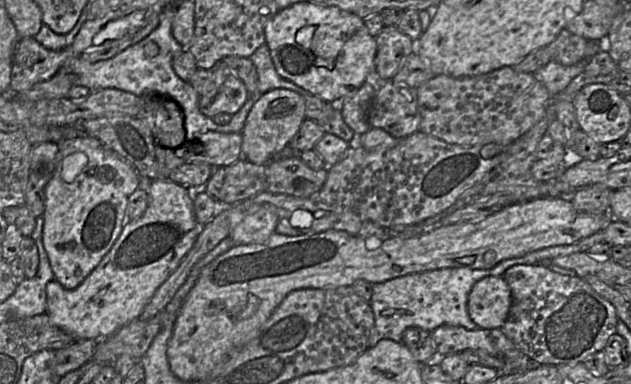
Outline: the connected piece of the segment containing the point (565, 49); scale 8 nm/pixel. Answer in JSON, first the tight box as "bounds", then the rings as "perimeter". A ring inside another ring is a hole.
{"bounds":[546,28,599,66],"perimeter":[[[563,28],[546,48],[551,60],[568,66],[582,59],[590,59],[599,52],[597,41],[599,40],[587,40]]]}

